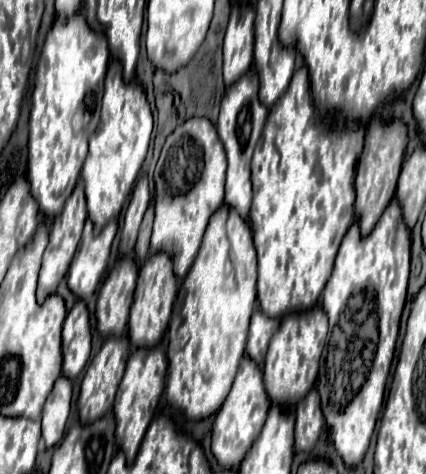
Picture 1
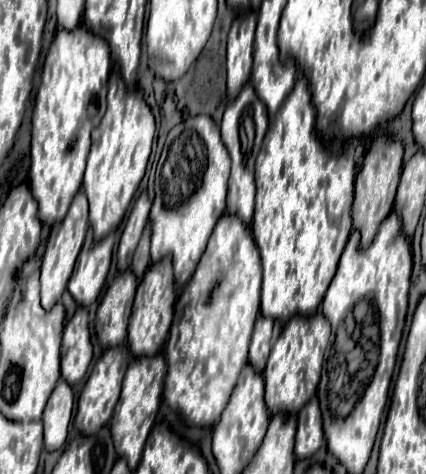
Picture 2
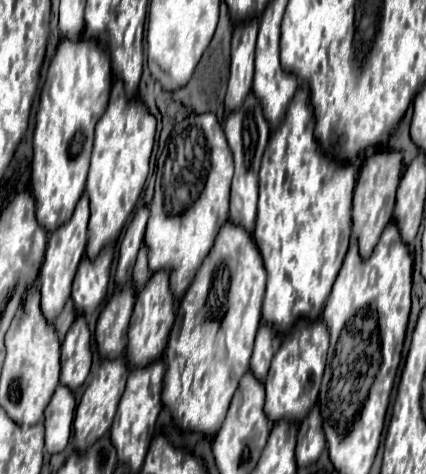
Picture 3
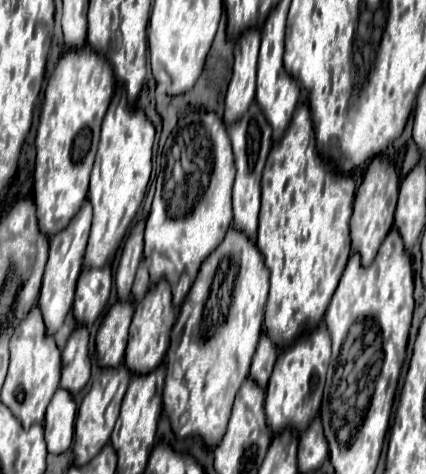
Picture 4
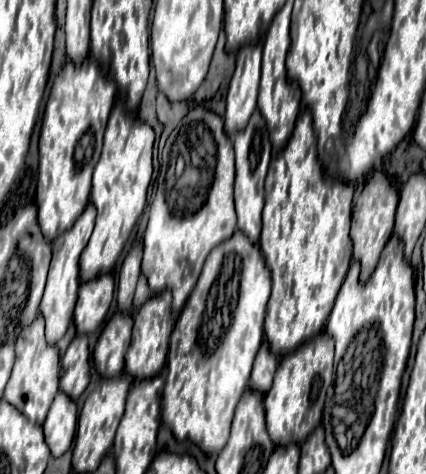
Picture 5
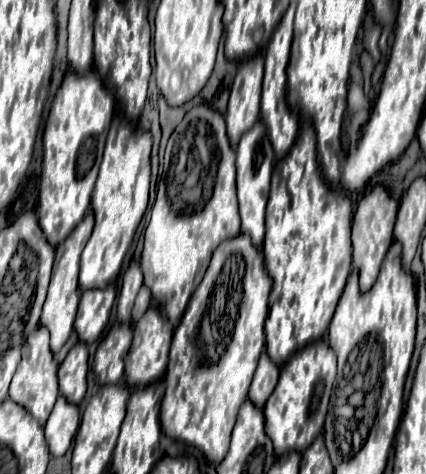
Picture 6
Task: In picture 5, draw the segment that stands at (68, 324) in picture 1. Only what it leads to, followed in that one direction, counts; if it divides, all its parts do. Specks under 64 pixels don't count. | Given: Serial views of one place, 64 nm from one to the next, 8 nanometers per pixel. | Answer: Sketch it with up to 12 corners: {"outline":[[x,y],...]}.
{"outline":[[88,336],[62,356],[60,390],[76,400],[90,382]]}

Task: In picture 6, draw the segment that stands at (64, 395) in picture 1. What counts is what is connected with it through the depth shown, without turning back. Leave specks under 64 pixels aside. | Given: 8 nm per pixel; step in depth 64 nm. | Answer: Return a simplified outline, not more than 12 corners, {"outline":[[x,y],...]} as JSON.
{"outline":[[58,396],[44,426],[54,458],[70,448],[80,424],[76,404]]}

